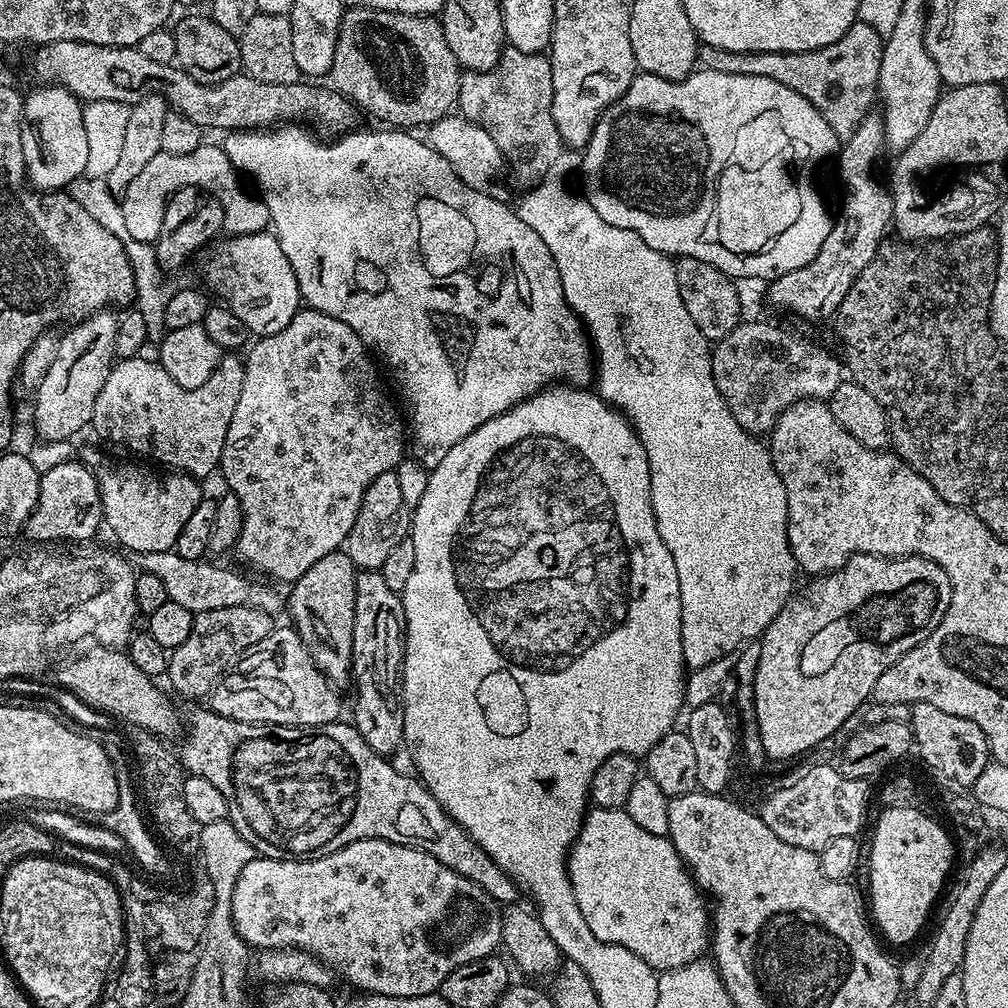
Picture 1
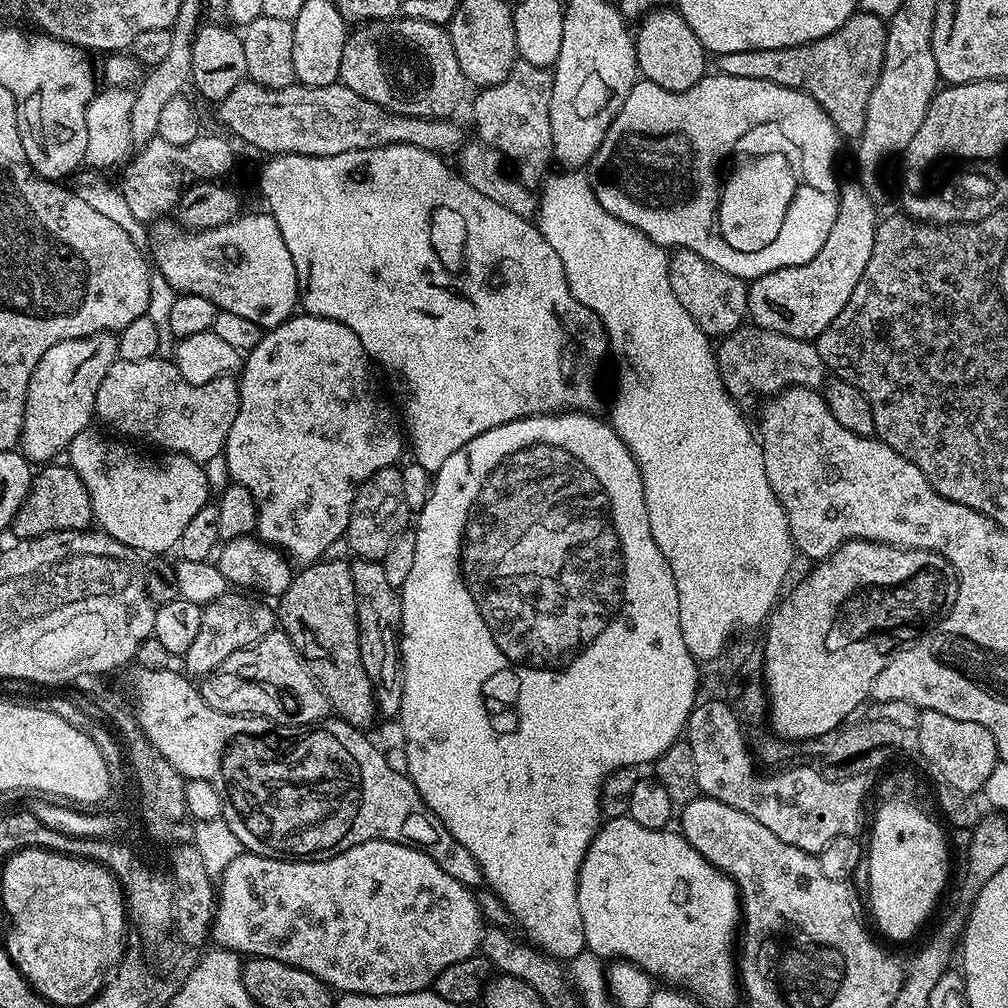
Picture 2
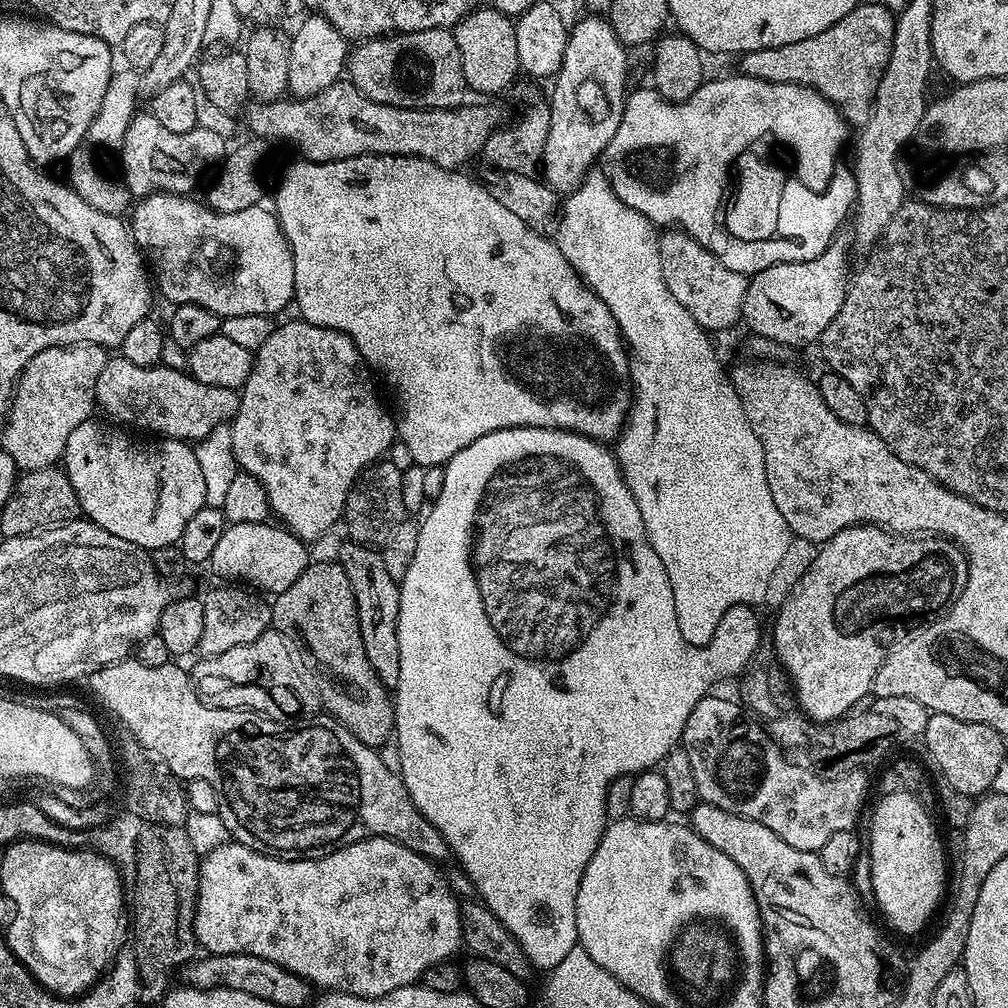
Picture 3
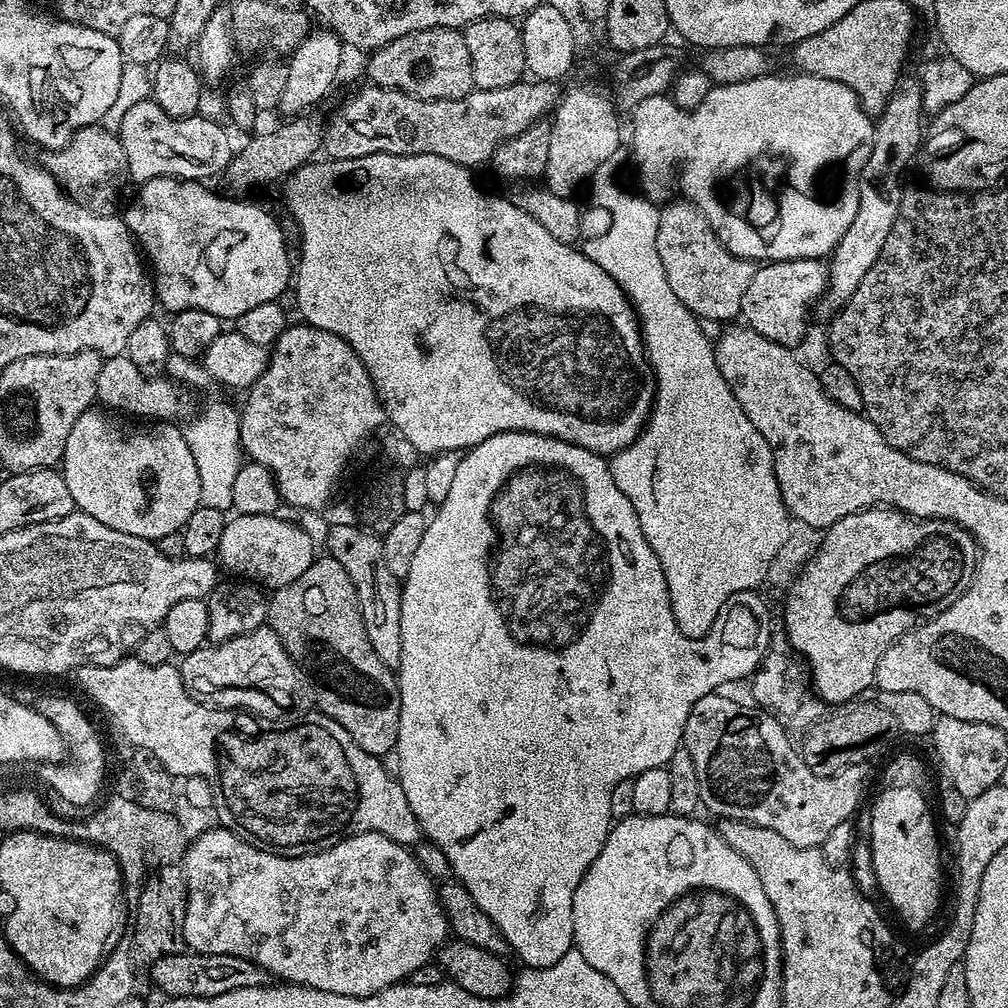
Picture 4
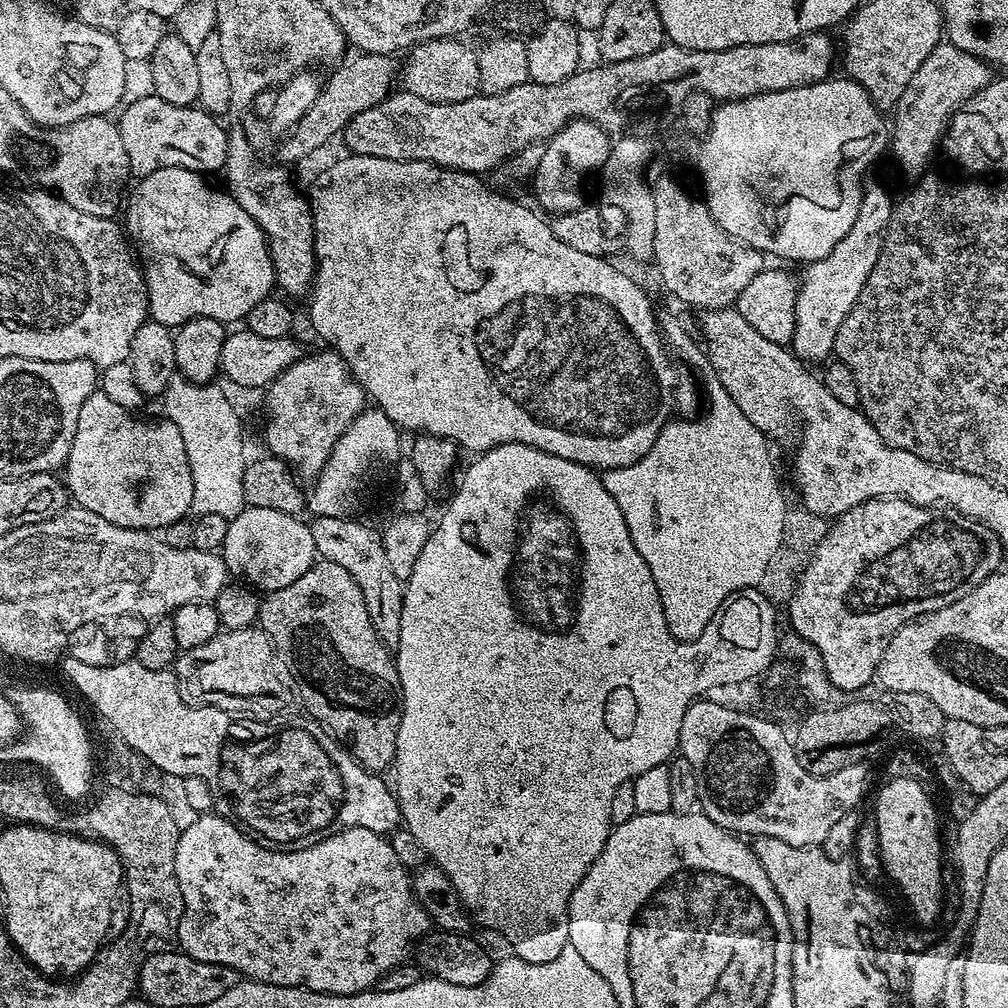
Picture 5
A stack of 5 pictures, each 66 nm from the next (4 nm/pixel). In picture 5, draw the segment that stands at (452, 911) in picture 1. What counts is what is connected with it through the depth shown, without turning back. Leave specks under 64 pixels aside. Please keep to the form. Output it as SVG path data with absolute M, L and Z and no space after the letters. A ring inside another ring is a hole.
M215 814L197 815L194 826L182 829L178 838L178 850L174 854L174 874L182 890L184 913L178 926L178 948L198 962L210 962L218 966L230 966L241 977L254 980L257 984L273 984L287 988L306 988L309 992L325 992L331 996L352 996L356 992L375 989L380 977L405 963L421 936L430 931L430 921L426 910L417 902L412 893L412 878L409 869L398 860L389 841L379 832L365 828L344 828L334 832L314 846L306 846L293 852L276 852L272 848L263 848L257 840L240 831L225 816Z

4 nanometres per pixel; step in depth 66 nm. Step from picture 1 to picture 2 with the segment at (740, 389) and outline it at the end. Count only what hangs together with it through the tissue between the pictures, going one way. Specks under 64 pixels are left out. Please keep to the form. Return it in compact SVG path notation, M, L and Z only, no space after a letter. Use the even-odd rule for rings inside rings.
M741 326L736 331L723 337L715 345L718 370L722 374L722 382L726 386L732 399L737 402L752 400L755 396L767 398L786 388L814 388L819 389L826 380L826 369L822 358L818 354L815 343L810 340L790 338L786 334L774 334L774 330L762 330L755 326Z

